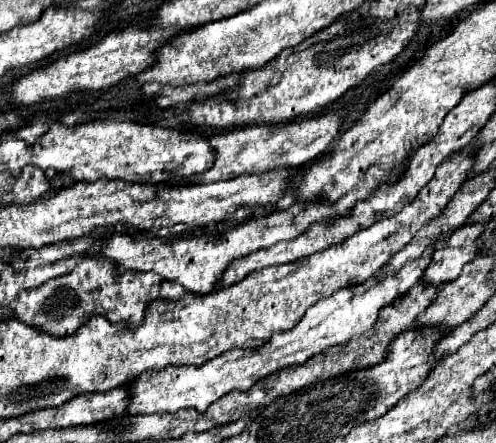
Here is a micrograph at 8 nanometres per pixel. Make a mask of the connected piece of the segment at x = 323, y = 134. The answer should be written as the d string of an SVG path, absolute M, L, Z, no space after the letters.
M328 114L320 118L304 118L294 120L292 124L276 124L276 126L248 126L248 128L236 128L230 132L220 132L208 138L216 160L212 168L208 168L202 174L194 174L192 178L184 180L184 184L212 184L220 180L232 180L236 176L248 176L248 174L260 174L268 172L272 168L280 166L302 166L314 158L318 158L328 144L334 140L334 136L340 130L344 114Z

